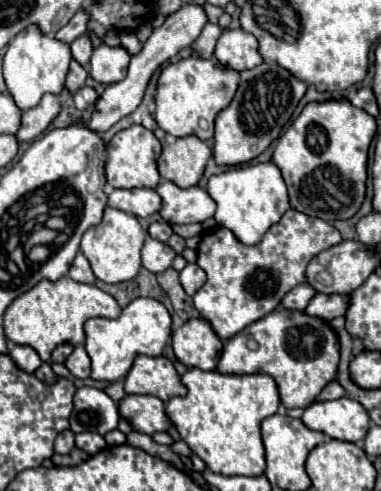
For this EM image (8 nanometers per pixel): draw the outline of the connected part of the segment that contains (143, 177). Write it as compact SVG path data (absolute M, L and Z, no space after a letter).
M132 125L124 131L118 131L106 147L106 177L108 183L116 189L134 189L134 187L156 187L160 181L158 167L156 167L156 153L160 151L160 141L142 125Z

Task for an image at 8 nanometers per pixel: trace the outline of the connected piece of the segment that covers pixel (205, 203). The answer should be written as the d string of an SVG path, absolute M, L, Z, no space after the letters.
M164 181L156 187L156 193L162 199L160 215L168 223L204 223L208 217L214 215L214 201L212 197L200 187L180 189L178 185Z

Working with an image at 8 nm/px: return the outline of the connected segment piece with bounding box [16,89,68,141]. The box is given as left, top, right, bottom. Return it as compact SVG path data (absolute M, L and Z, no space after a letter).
M64 89L62 95L44 95L42 103L36 105L34 109L28 109L22 113L22 125L16 133L18 141L34 141L40 137L50 121L60 113L62 101L68 97L68 91Z

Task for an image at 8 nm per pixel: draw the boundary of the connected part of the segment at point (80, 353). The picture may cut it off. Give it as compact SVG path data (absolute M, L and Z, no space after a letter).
M76 345L64 365L70 369L72 377L78 377L78 379L90 377L90 357L88 357L84 345Z

